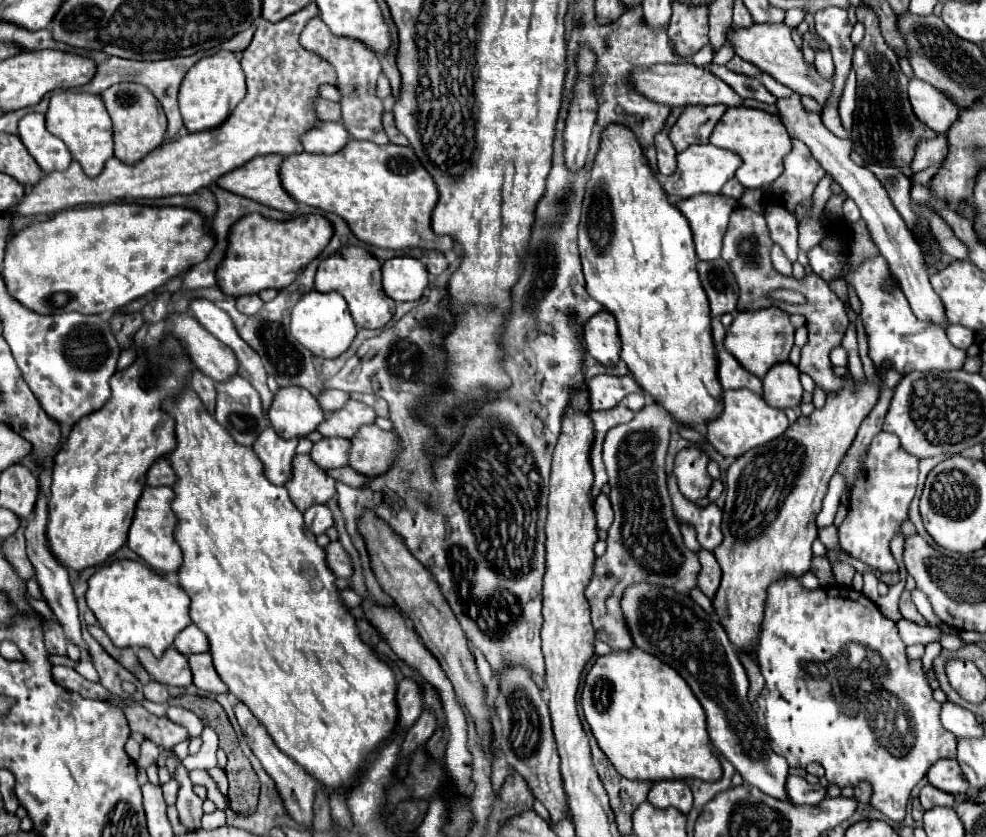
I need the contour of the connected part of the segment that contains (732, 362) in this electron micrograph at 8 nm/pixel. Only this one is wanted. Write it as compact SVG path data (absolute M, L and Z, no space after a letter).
M720 349L716 353L718 361L718 381L722 389L750 389L758 395L762 395L762 381L748 373L726 349Z

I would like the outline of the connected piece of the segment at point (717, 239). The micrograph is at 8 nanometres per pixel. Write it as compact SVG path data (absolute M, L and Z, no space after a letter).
M700 193L696 197L682 199L676 207L684 213L690 223L698 259L718 259L728 217L732 209L738 207L738 201L734 197L724 197L722 193Z

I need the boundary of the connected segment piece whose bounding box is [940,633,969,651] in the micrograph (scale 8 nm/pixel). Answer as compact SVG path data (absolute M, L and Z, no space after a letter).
M942 633L940 644L945 649L955 651L961 648L962 645L967 645L969 643L965 642L957 636L950 636L948 634Z

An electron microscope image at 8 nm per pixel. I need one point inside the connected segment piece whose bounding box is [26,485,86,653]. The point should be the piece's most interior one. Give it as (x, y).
(54, 580)

